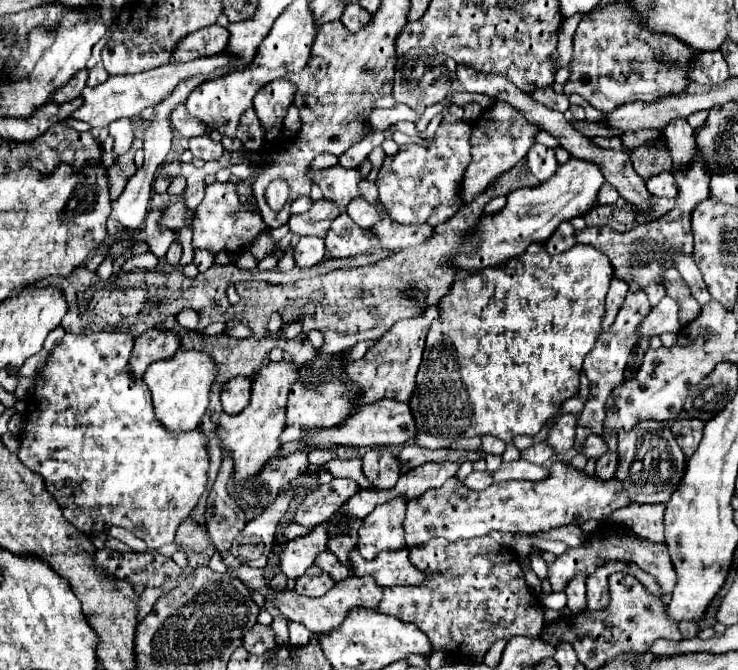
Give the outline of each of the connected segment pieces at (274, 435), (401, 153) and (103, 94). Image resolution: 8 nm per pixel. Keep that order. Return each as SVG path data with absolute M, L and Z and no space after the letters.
M278 361L268 363L260 369L258 377L252 383L252 399L250 405L240 415L222 415L220 425L220 447L230 449L234 463L236 463L236 481L244 483L250 477L260 471L264 461L280 447L278 437L284 431L286 425L286 403L288 403L288 391L298 379L300 365L292 361Z
M448 113L442 117L434 141L428 147L416 143L402 145L396 155L384 159L378 171L376 185L390 219L406 225L430 223L432 227L436 227L448 221L450 215L460 209L460 185L466 167L470 165L470 131L472 129L468 123Z
M214 55L214 57L196 59L196 61L188 61L188 63L172 63L172 65L156 67L152 71L144 71L144 73L136 73L136 75L108 77L108 81L104 81L98 87L84 87L82 89L82 95L80 95L82 97L82 105L72 113L72 119L84 121L90 127L108 127L116 119L136 117L136 115L140 115L142 109L154 107L164 97L168 97L182 79L208 75L210 71L214 71L216 67L226 65L228 61L230 61L230 57L226 57L226 55Z

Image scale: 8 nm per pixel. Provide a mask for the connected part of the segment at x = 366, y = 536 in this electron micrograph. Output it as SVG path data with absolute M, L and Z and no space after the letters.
M392 499L364 517L358 531L358 551L364 559L374 559L380 551L398 551L406 547L402 527L406 503L406 499Z

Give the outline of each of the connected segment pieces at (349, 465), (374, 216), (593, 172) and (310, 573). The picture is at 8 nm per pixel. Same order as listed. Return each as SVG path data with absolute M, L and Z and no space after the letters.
M333 459L321 467L333 474L333 477L353 479L363 487L363 489L376 490L378 488L374 483L370 483L365 478L362 471L362 461L360 459Z
M358 197L358 199L354 199L350 205L348 205L348 211L346 211L352 219L354 219L354 223L358 223L362 229L370 229L370 227L374 227L374 223L378 223L378 213L376 213L376 209L364 199L364 197Z
M570 157L552 179L532 189L518 189L508 195L508 203L494 215L482 215L478 227L462 237L458 253L450 255L452 271L482 271L486 267L498 267L508 263L516 255L522 255L534 241L546 243L562 221L588 213L598 203L598 191L606 183L606 177L598 163Z
M318 565L308 567L306 573L296 579L296 591L300 595L320 597L320 595L328 593L332 587L334 587L334 579L326 571L322 571Z

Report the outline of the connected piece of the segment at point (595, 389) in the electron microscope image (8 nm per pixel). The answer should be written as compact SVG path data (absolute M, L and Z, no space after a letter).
M628 291L622 307L616 313L616 321L612 323L612 327L606 333L600 333L596 347L590 351L590 355L586 355L584 359L584 367L582 371L590 371L590 397L586 401L588 413L580 413L580 417L588 417L590 419L590 431L594 435L602 435L602 427L604 427L604 419L606 419L606 399L610 397L610 391L614 387L618 387L618 383L624 383L624 371L628 367L630 361L630 353L632 349L638 345L640 335L638 335L638 325L642 323L642 319L650 313L650 303L646 299L646 293L638 291Z

